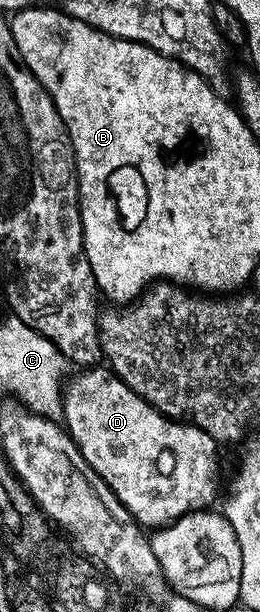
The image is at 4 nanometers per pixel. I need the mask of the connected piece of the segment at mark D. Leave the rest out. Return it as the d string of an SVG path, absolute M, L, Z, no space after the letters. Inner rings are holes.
M101 364L87 367L77 371L68 381L64 388L62 396L62 405L64 404L64 426L68 434L75 443L79 457L82 456L87 464L100 475L107 486L115 493L118 499L127 506L129 511L134 512L137 521L144 525L148 524L151 528L160 525L168 525L175 522L182 515L192 512L200 512L205 509L204 504L208 503L214 496L214 484L210 481L212 475L218 468L218 445L208 432L202 428L165 417L143 397L139 396L131 386L121 381L119 377L113 374L112 370ZM154 433L154 448L147 448L148 438ZM172 453L194 454L184 478L178 478L174 482L174 491L159 498L158 506L151 504L152 493L160 482L155 477L156 472L152 466L156 459L157 468L164 474L171 472L170 465L174 462Z

